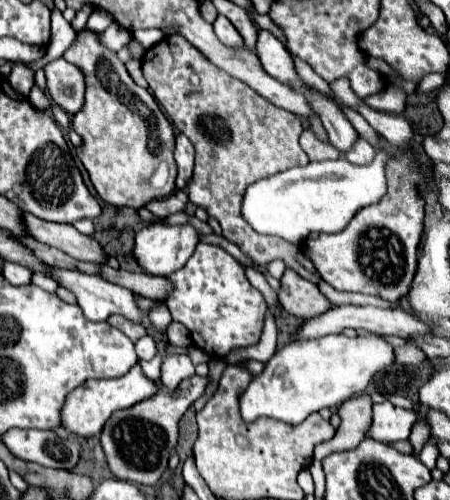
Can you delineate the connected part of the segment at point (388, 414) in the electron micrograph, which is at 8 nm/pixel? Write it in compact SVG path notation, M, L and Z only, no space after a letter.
M390 401L374 405L374 419L366 437L382 443L396 443L400 439L408 439L416 419L416 411L394 407Z

